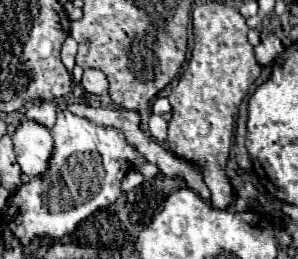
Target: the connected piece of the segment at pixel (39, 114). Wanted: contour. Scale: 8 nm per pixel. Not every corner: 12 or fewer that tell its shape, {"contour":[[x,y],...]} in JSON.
{"contour":[[33,102],[25,116],[51,128],[57,120],[57,104]]}

